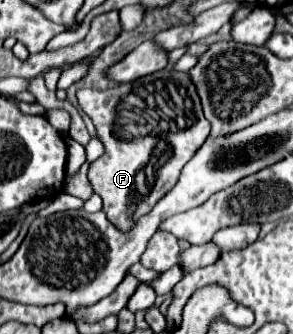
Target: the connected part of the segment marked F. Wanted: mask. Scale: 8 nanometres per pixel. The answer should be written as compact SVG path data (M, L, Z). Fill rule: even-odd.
M168 67L164 69L164 77L162 73L152 73L130 83L120 83L106 91L78 91L78 103L92 119L98 139L104 145L104 155L92 163L88 179L94 187L94 193L98 193L104 201L102 211L116 227L120 227L120 231L130 231L132 223L152 211L152 207L176 185L182 167L194 157L194 153L210 135L210 123L202 113L196 87L184 85L186 101L172 103L172 95L168 95L170 85L166 79L172 77L172 73L180 75L180 85L192 83L190 75ZM160 81L164 81L162 87L166 89L166 97L162 97ZM150 159L152 179L146 175Z

